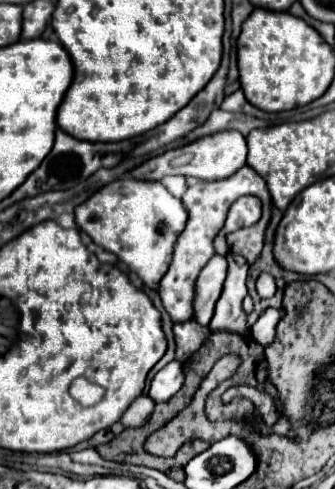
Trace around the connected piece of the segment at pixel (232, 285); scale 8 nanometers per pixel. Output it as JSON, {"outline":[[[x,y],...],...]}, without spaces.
{"outline":[[[228,252],[228,276],[218,302],[214,316],[208,324],[212,332],[238,332],[242,334],[246,328],[246,313],[242,307],[244,296],[248,294],[246,281],[248,278],[248,260],[240,254]]]}

